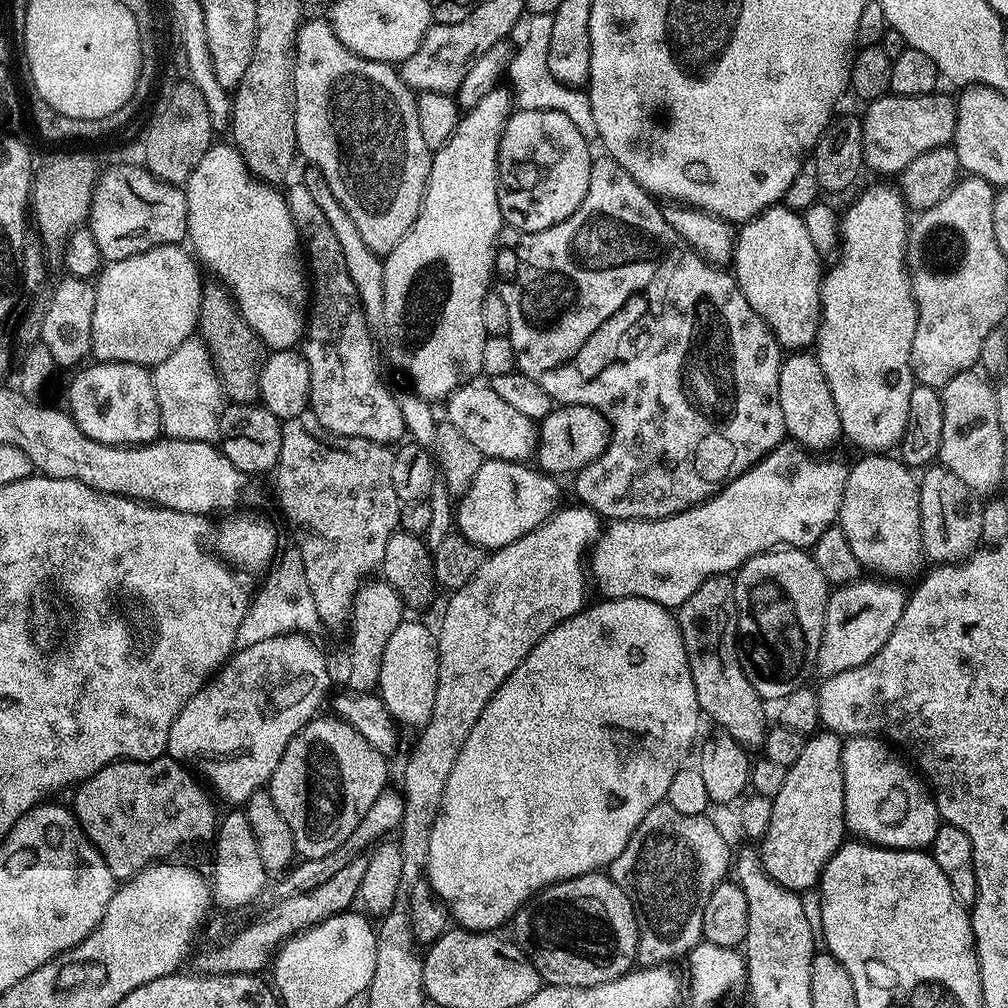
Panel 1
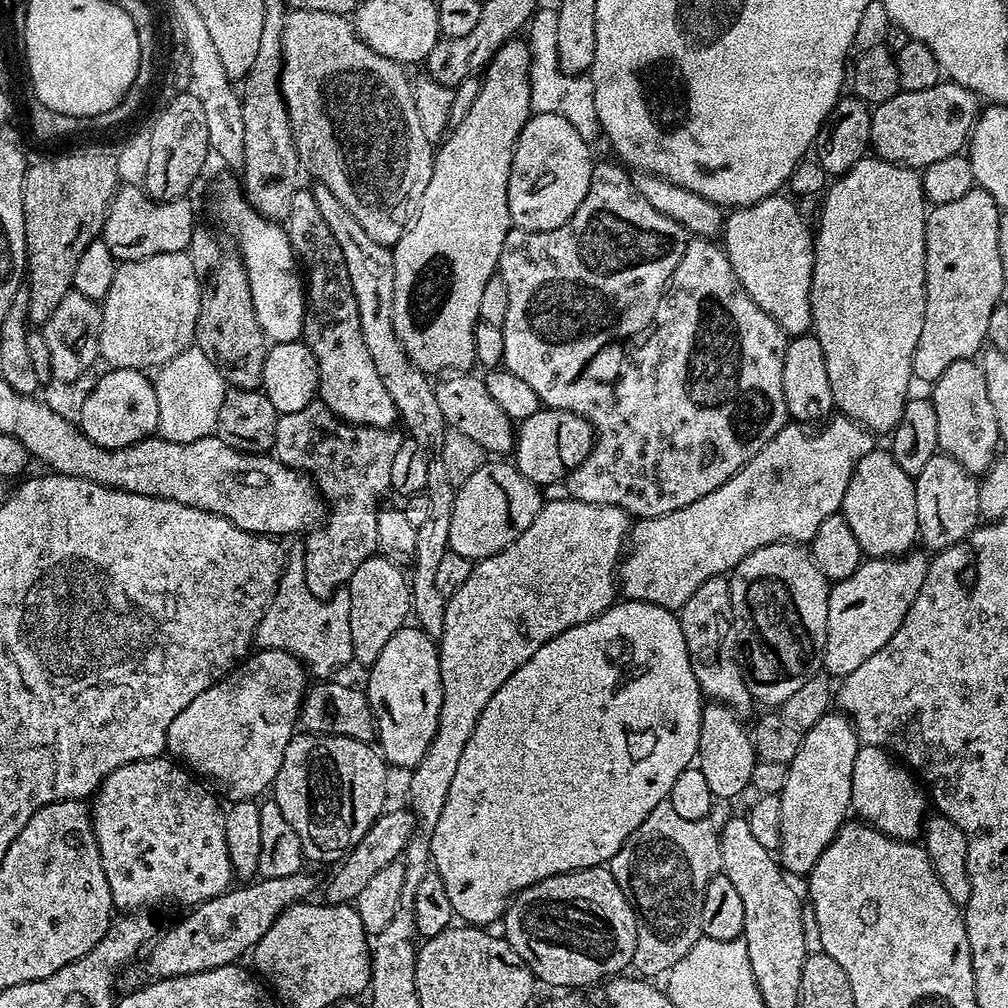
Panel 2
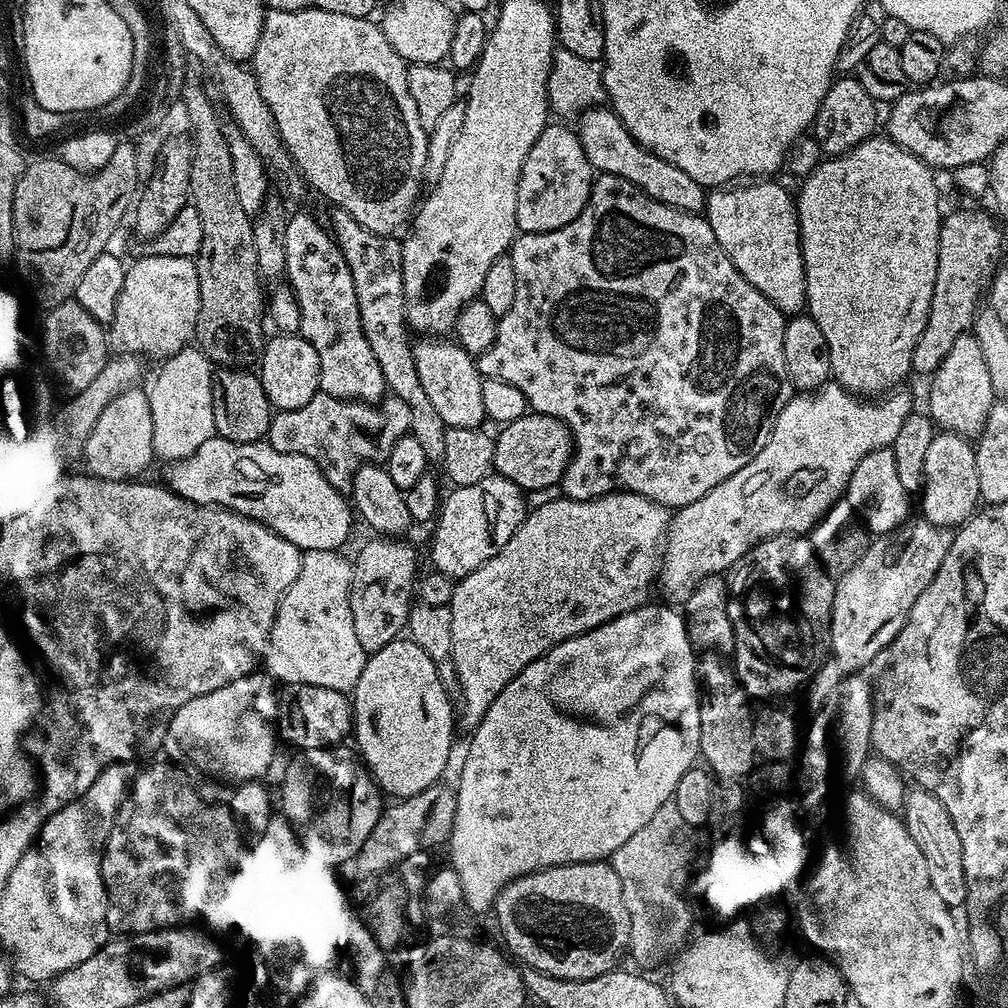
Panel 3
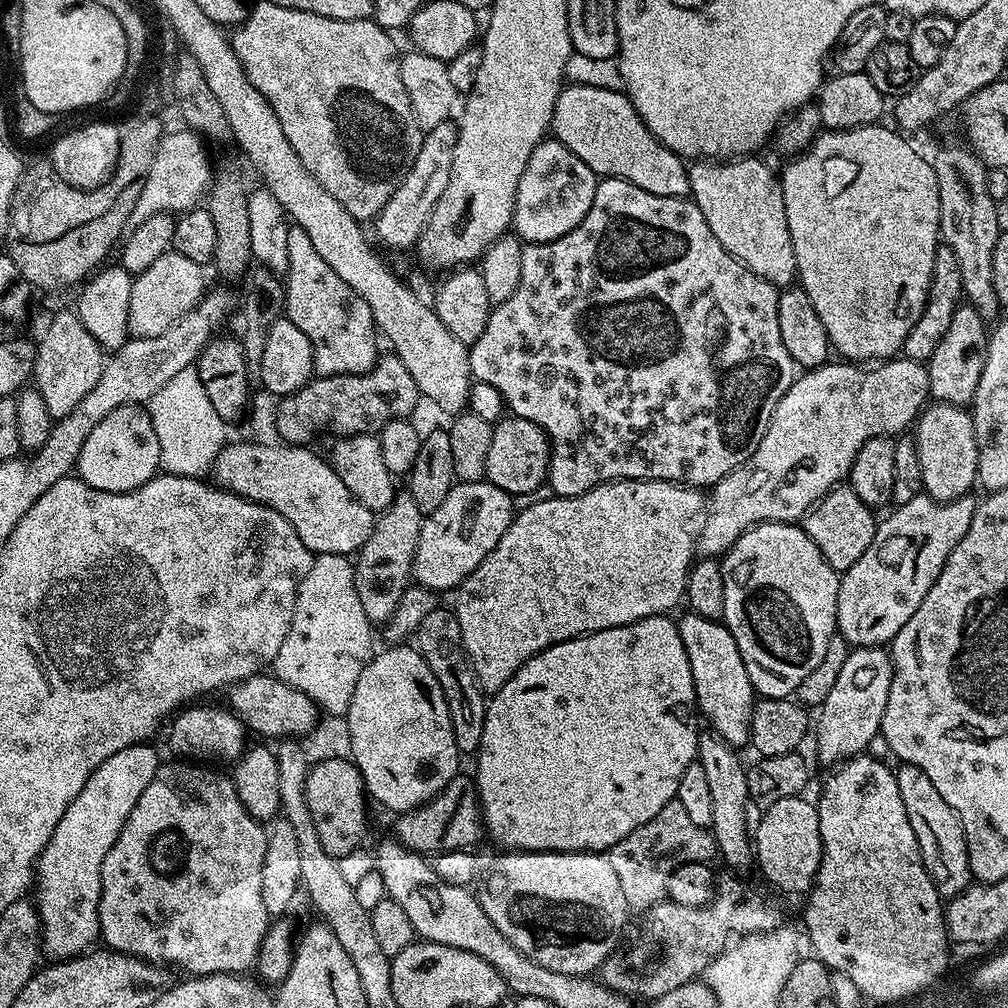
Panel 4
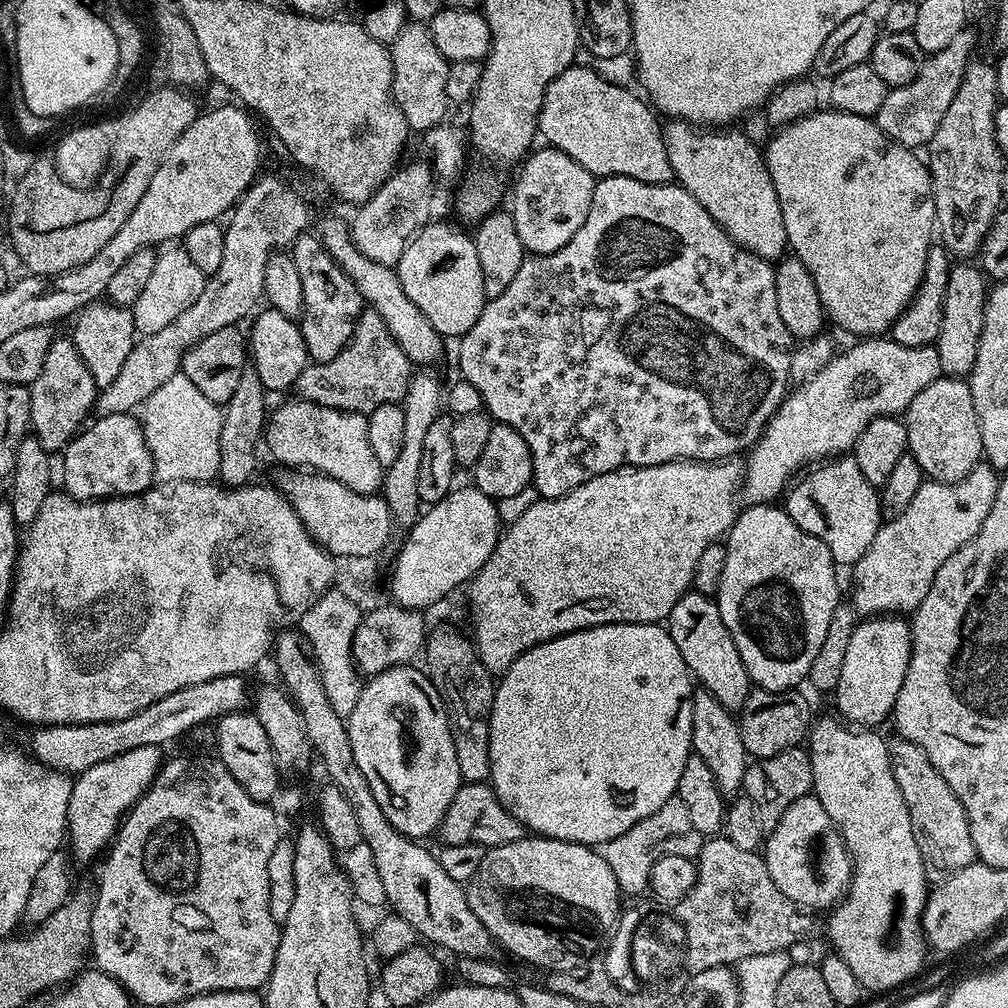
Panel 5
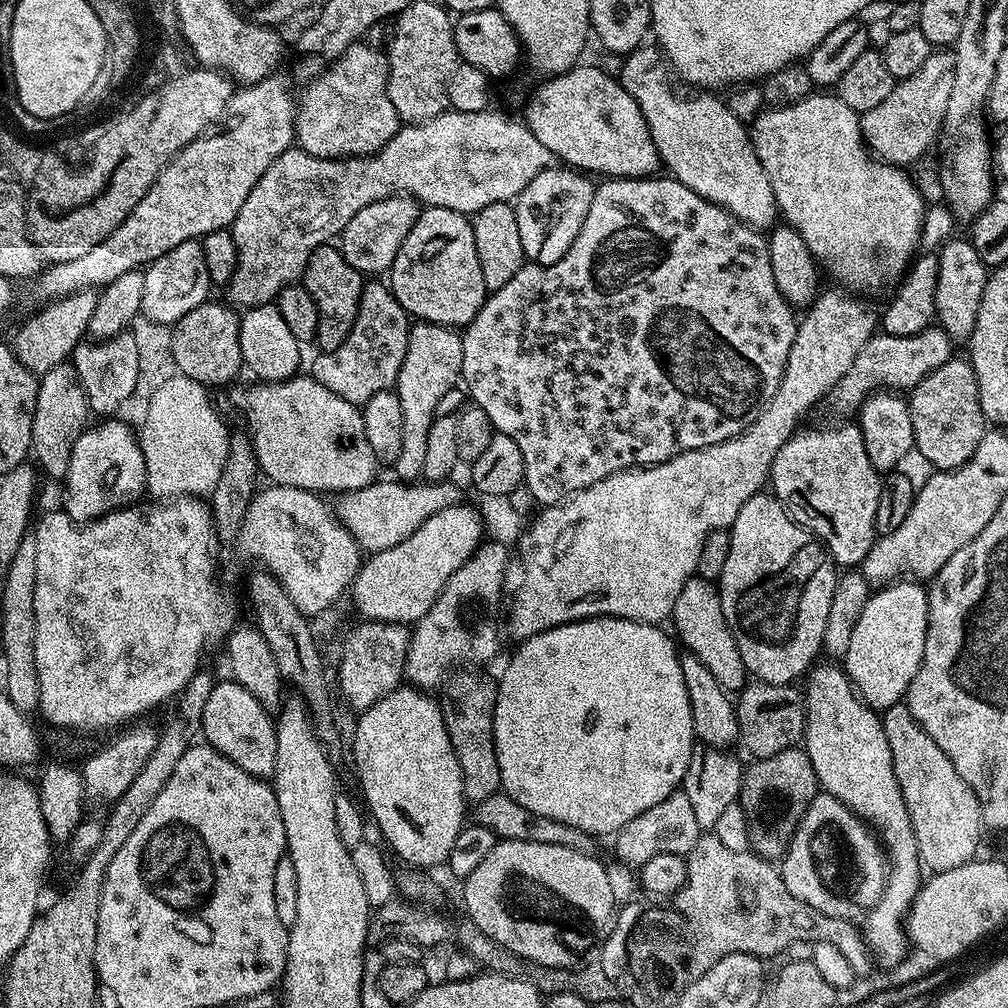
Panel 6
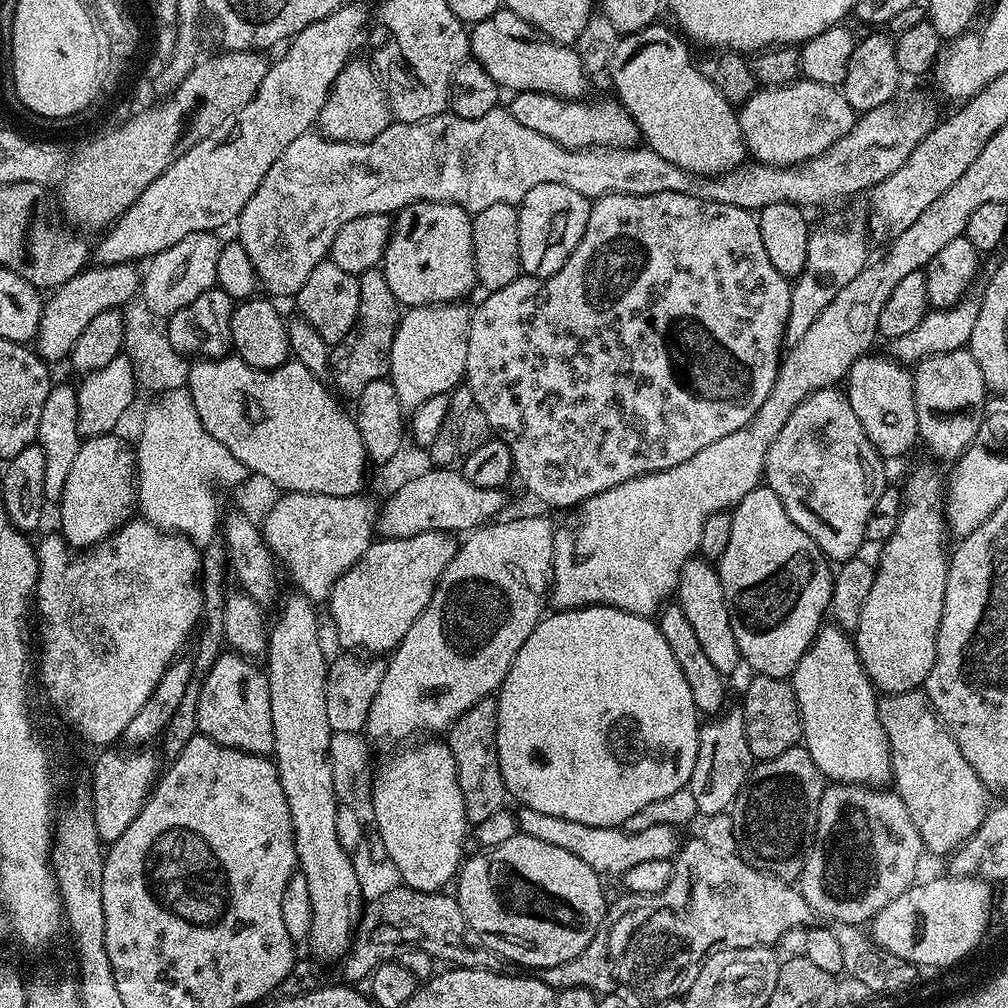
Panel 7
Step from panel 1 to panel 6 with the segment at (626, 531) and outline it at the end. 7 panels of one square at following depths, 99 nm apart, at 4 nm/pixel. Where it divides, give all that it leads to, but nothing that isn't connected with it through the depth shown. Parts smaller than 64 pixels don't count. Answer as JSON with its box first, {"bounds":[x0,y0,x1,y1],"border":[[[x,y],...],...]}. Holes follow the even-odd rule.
{"bounds":[830,326,954,413],"border":[[[933,326],[922,330],[920,336],[907,336],[906,338],[894,338],[883,334],[874,334],[858,350],[858,358],[854,358],[854,366],[842,374],[842,378],[830,393],[832,408],[836,412],[855,413],[860,405],[867,401],[870,394],[877,390],[911,390],[915,388],[922,378],[926,378],[938,366],[953,359],[954,341],[940,329]]]}

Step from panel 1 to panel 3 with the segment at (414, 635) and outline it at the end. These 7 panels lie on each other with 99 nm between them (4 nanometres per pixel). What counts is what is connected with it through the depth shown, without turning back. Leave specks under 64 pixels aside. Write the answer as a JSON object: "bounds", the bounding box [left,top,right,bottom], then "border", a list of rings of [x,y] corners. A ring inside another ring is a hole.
{"bounds":[350,638,454,798],"border":[[[397,638],[391,640],[386,646],[382,646],[382,650],[371,653],[368,661],[364,664],[362,670],[362,678],[358,678],[355,688],[350,693],[352,701],[352,722],[354,725],[354,740],[356,736],[356,748],[361,760],[364,762],[365,768],[372,774],[372,779],[376,782],[376,787],[381,793],[392,795],[392,798],[403,798],[413,796],[422,790],[426,790],[430,785],[437,783],[441,779],[440,776],[444,772],[444,767],[448,764],[448,755],[452,752],[452,724],[454,728],[454,708],[452,712],[452,704],[450,701],[450,693],[444,689],[442,682],[438,678],[438,670],[434,670],[434,662],[430,662],[430,657],[422,650],[422,646],[418,646],[410,638]]]}

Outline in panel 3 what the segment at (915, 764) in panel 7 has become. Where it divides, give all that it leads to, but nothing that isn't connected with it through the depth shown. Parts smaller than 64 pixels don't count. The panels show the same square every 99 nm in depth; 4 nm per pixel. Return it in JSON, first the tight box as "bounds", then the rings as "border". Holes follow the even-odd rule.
{"bounds":[902,786,968,910],"border":[[[912,786],[907,789],[902,807],[902,819],[910,830],[910,838],[918,842],[918,850],[922,850],[922,858],[926,858],[926,870],[930,870],[930,884],[946,906],[953,910],[963,909],[968,902],[966,894],[966,866],[962,866],[962,838],[958,838],[958,830],[954,830],[954,822],[950,819],[950,810],[934,798],[926,789]]]}

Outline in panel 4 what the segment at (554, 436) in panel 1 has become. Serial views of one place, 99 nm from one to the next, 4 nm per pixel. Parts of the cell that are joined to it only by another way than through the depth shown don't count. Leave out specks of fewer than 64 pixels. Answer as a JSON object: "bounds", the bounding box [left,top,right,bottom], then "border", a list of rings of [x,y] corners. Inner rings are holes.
{"bounds":[485,414,552,498],"border":[[[508,414],[495,421],[490,438],[490,454],[486,454],[485,477],[489,484],[513,498],[545,487],[552,445],[548,436],[534,422]]]}

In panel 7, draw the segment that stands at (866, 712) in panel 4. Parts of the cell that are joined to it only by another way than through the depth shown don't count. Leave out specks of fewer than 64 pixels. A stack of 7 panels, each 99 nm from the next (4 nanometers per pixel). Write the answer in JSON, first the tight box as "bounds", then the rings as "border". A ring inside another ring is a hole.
{"bounds":[854,464,949,693],"border":[[[924,464],[921,468],[916,468],[908,476],[908,481],[902,484],[902,495],[904,497],[904,509],[900,512],[898,518],[898,526],[894,526],[894,534],[890,534],[890,538],[885,540],[880,552],[880,564],[875,565],[876,577],[874,578],[874,586],[870,586],[870,595],[867,596],[866,602],[862,606],[862,618],[858,618],[858,626],[854,633],[854,643],[856,652],[860,655],[860,661],[864,667],[864,673],[872,679],[872,687],[881,693],[889,692],[914,692],[923,685],[925,678],[930,674],[930,670],[934,666],[934,658],[936,657],[936,643],[938,642],[938,626],[942,622],[942,602],[946,594],[946,574],[948,573],[949,553],[944,552],[944,536],[946,537],[946,484],[940,476],[931,468],[930,465]]]}

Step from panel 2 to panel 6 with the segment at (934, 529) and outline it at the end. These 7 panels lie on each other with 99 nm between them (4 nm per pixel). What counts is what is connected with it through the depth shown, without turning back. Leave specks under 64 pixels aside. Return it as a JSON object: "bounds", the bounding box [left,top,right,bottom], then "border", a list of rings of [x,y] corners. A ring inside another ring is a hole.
{"bounds":[908,358,986,470],"border":[[[953,358],[934,370],[911,389],[908,421],[914,426],[915,451],[936,470],[960,468],[978,450],[986,421],[978,398],[978,382],[967,359]]]}

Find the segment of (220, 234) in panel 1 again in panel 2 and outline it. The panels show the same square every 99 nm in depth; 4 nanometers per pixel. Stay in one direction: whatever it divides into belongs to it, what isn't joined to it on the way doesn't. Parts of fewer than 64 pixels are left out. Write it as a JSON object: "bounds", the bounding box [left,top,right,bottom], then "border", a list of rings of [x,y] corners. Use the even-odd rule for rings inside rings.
{"bounds":[216,180,306,344],"border":[[[228,180],[217,186],[216,200],[220,203],[220,216],[224,219],[229,234],[233,236],[231,239],[234,247],[244,264],[246,278],[250,282],[254,314],[265,336],[272,344],[301,339],[304,334],[306,284],[287,232],[277,221],[267,220],[262,214],[255,212],[243,191],[239,187],[232,188]]]}

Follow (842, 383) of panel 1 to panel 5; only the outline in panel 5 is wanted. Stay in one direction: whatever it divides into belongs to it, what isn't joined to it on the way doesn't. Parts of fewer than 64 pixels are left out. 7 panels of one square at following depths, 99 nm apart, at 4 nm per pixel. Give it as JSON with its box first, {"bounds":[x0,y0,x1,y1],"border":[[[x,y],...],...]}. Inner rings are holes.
{"bounds":[763,110,936,338],"border":[[[817,110],[802,117],[790,125],[779,129],[763,149],[764,165],[770,170],[770,178],[774,182],[774,194],[778,194],[778,206],[782,206],[782,222],[786,226],[788,247],[791,255],[797,256],[810,270],[814,278],[814,286],[818,286],[818,298],[822,298],[824,315],[829,321],[841,324],[856,338],[880,338],[891,329],[892,323],[910,306],[914,294],[924,277],[926,258],[929,248],[934,244],[936,227],[936,207],[932,197],[932,176],[928,173],[927,163],[916,157],[913,149],[904,144],[894,142],[869,117],[837,112],[835,110]]]}

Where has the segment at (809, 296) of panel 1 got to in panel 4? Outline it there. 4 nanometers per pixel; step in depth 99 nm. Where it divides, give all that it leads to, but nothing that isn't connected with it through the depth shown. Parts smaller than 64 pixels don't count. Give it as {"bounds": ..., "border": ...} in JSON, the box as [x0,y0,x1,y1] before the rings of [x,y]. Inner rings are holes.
{"bounds":[688,155,797,290],"border":[[[751,155],[723,162],[701,159],[689,167],[688,177],[690,178],[690,199],[696,203],[698,210],[702,210],[702,218],[706,218],[706,226],[714,230],[714,238],[718,238],[718,242],[722,242],[722,246],[734,258],[743,262],[751,272],[766,278],[766,282],[775,284],[780,290],[789,287],[797,279],[796,259],[794,242],[786,226],[786,202],[782,202],[779,175],[765,166],[760,158]]]}

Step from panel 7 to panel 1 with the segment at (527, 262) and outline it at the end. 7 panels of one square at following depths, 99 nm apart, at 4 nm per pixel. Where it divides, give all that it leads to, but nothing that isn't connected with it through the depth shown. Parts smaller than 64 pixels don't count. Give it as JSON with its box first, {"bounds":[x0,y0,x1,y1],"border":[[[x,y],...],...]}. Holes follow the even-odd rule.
{"bounds":[496,108,594,232],"border":[[[525,108],[513,111],[503,125],[496,151],[496,193],[504,224],[520,232],[537,232],[570,218],[570,214],[582,206],[582,198],[586,198],[590,186],[594,152],[588,148],[591,148],[590,141],[581,134],[578,126],[574,126],[574,122],[570,122],[570,118],[566,118],[566,114]]]}

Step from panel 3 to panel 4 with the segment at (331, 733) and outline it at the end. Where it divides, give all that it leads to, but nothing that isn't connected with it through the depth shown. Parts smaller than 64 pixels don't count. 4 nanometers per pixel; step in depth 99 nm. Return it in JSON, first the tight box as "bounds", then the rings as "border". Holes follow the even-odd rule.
{"bounds":[227,672,318,740],"border":[[[259,672],[246,680],[231,685],[228,694],[227,705],[245,727],[252,731],[266,736],[276,738],[275,740],[287,737],[303,737],[312,731],[318,723],[318,706],[306,693],[286,685],[274,675],[266,672]]]}

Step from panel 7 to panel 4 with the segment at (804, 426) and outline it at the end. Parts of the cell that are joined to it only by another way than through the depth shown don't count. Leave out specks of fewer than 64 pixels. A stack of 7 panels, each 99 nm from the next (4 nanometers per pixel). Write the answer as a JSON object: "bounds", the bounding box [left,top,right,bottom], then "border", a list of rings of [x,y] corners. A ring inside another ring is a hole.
{"bounds":[802,486,877,574],"border":[[[850,486],[833,488],[802,518],[804,532],[814,542],[814,546],[822,550],[822,558],[826,558],[833,570],[841,574],[854,566],[862,554],[866,554],[866,546],[870,546],[874,538],[877,523],[877,513],[868,508]]]}

